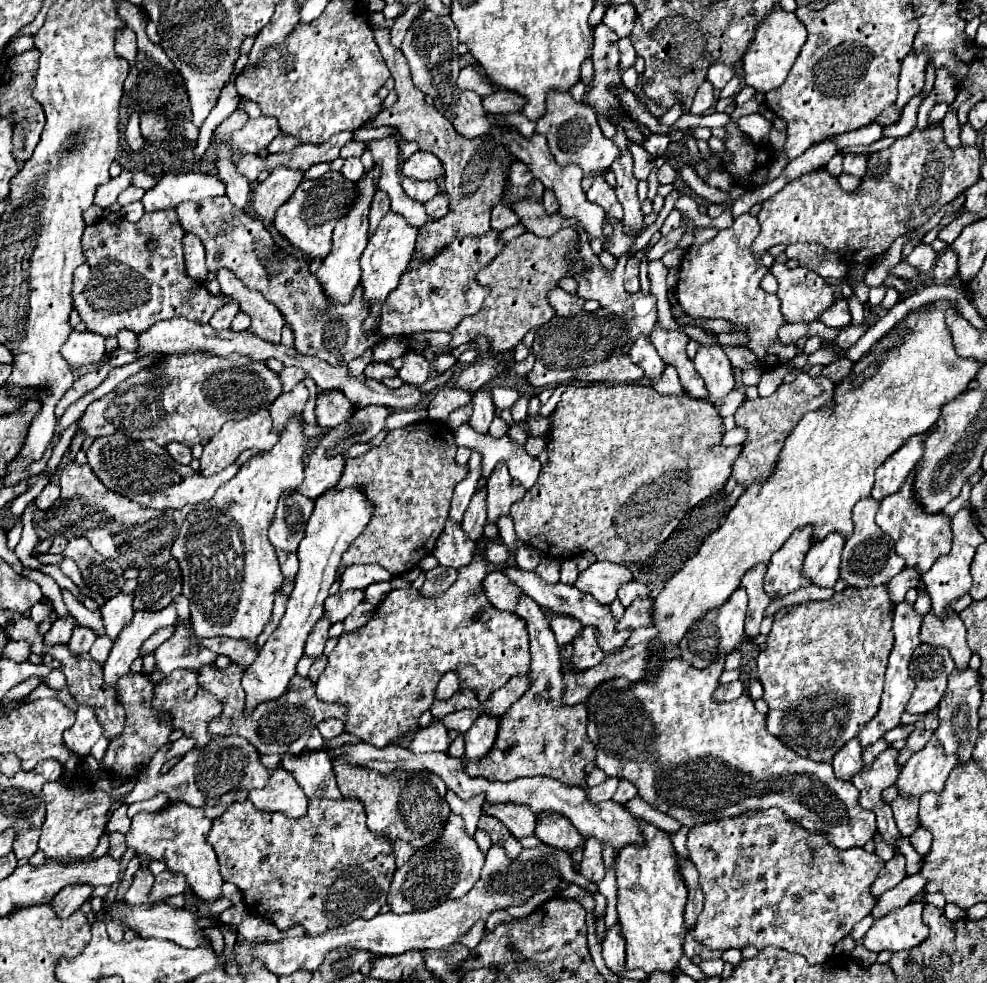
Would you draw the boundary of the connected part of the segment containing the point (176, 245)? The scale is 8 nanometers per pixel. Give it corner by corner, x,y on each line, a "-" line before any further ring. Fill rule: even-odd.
174,209
146,213
138,223
122,217
108,221
104,217
86,225
82,235
86,261
74,271
72,285
72,303
86,329
102,337
116,337
122,329
142,333
154,323
172,317
208,323
222,305
222,295
210,295
200,281
188,277
182,257
182,237
184,229
-
150,243
156,243
156,249
150,249

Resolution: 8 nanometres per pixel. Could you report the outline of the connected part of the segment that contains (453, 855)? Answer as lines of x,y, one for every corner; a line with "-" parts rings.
456,815
448,819
444,833
436,845
428,845
428,849
416,849
410,857
408,865
394,873
390,891
388,891
388,905
392,913
412,913
412,911
426,911
432,905
440,905
446,895
462,897
462,893
470,891
472,885
480,877
480,869
484,865
484,853
478,849
476,841
466,835
464,821

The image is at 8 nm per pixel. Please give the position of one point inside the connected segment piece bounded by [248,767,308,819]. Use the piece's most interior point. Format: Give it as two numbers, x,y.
282,794

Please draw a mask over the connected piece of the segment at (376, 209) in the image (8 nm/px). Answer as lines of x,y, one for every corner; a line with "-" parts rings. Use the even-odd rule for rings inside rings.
374,193
374,199
372,199
372,205
370,205
370,215
368,215
368,219
370,219
368,239
376,233
378,223
380,223
380,219
388,213
388,209
390,209
390,201
388,201
388,197
384,197
384,193

